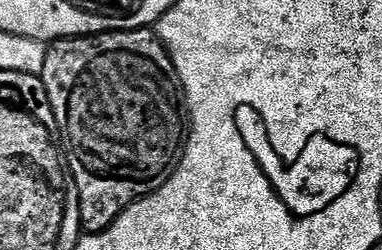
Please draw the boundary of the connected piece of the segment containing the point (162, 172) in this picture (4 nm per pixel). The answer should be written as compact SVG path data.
M141 26L127 30L100 30L95 34L77 34L66 36L63 40L54 40L48 44L46 66L42 66L40 79L46 86L46 94L50 98L50 106L54 110L54 118L60 127L60 139L68 158L68 168L72 172L72 180L76 184L76 193L80 203L80 227L85 233L101 232L125 212L135 201L156 192L174 174L184 156L186 143L186 105L184 94L180 87L180 79L176 67L164 48L159 36L151 27Z

